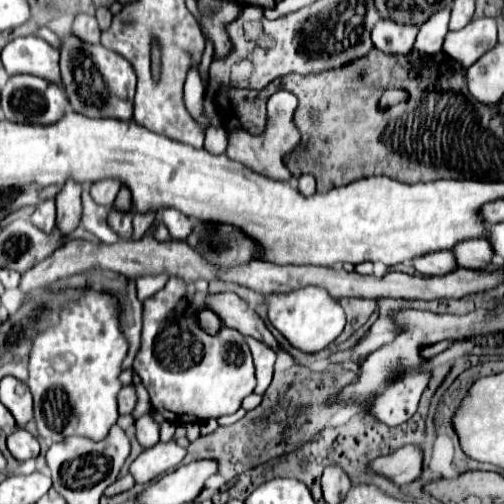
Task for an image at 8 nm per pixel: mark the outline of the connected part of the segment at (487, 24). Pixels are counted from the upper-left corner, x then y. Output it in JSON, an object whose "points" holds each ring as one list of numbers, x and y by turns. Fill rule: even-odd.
{"points":[[494,19,470,21,462,31,448,33,442,45,442,51,460,63,462,69,468,69,478,61,486,51,496,47,496,23]]}

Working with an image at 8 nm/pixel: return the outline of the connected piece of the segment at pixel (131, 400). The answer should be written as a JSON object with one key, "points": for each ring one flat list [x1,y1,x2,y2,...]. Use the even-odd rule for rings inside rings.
{"points":[[132,385,122,387,122,391,118,393,118,413,120,413,120,415,132,413,134,405,136,405,136,393,134,393,134,387,132,387]]}

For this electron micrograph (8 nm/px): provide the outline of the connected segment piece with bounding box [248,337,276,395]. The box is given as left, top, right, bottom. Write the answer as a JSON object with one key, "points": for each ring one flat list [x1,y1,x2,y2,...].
{"points":[[248,337,248,345,250,345,252,357,254,357,256,379,258,379,258,385,256,385,254,393,264,395,264,391,268,389,268,385,272,381,272,367,274,367,274,361,276,361,276,353,266,343,262,343,254,337]]}

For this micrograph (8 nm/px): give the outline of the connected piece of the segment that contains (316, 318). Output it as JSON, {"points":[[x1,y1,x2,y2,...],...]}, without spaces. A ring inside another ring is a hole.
{"points":[[304,287,292,293,270,295,266,305,268,305,270,323,290,341,292,347,304,353,318,353,324,347,328,347,342,333,346,323,346,315,340,303,318,287]]}

